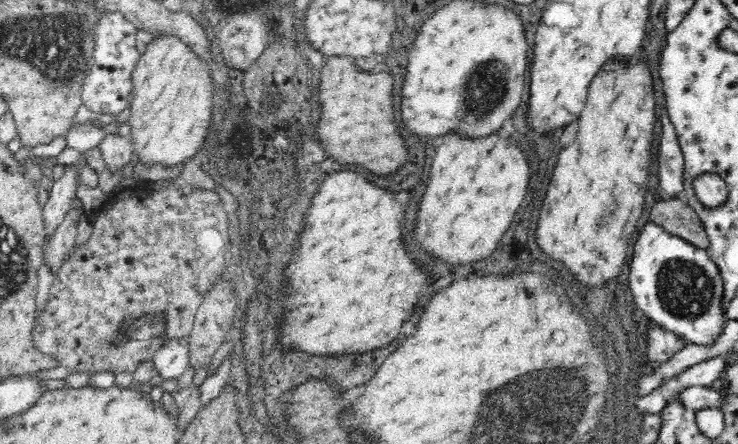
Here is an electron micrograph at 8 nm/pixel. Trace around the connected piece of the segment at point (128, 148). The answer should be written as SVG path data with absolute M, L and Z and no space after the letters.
M117 132L104 136L104 140L100 144L100 152L110 173L115 174L131 162L135 146L131 136L122 136Z

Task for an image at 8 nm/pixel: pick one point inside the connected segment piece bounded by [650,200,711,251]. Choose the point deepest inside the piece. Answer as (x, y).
(677, 217)

